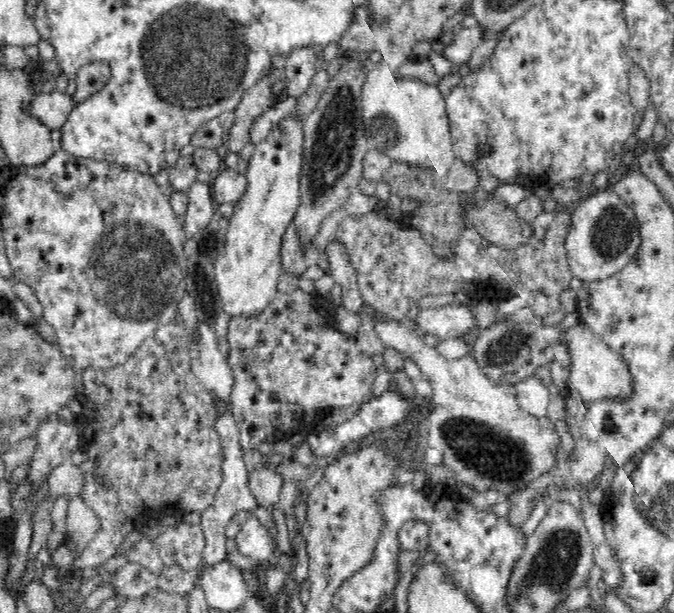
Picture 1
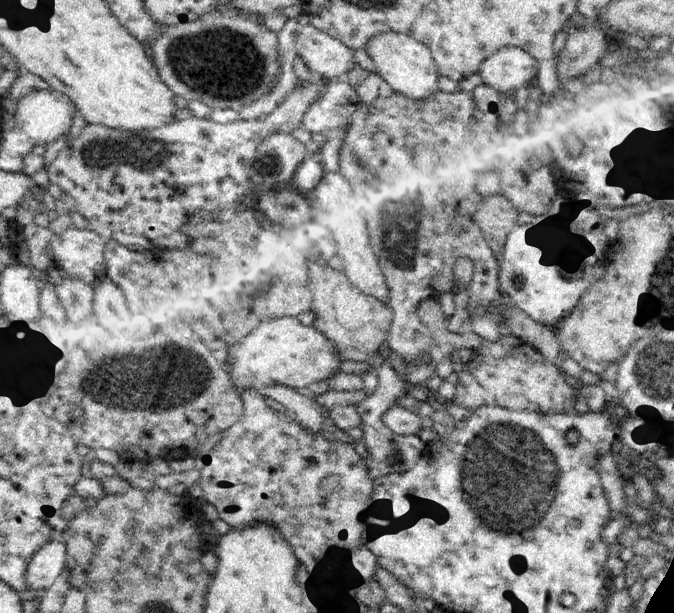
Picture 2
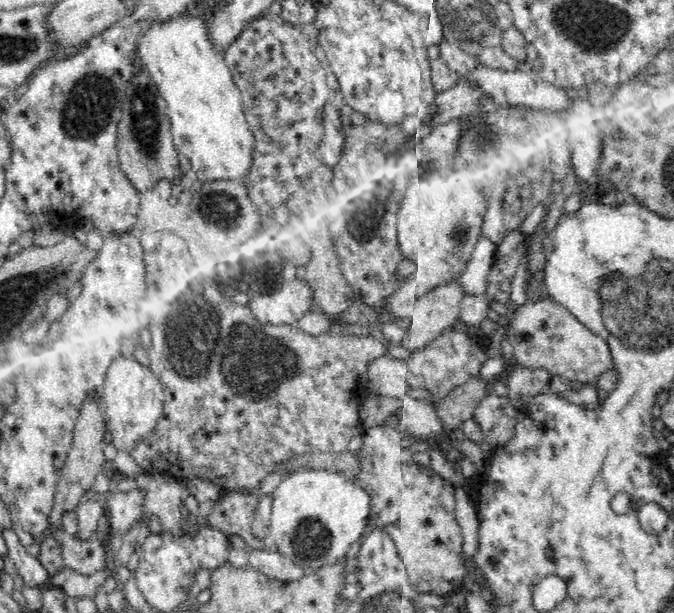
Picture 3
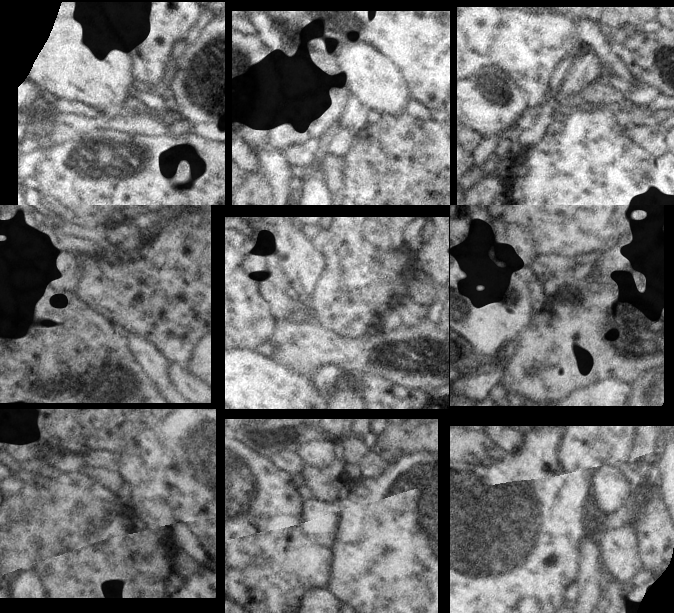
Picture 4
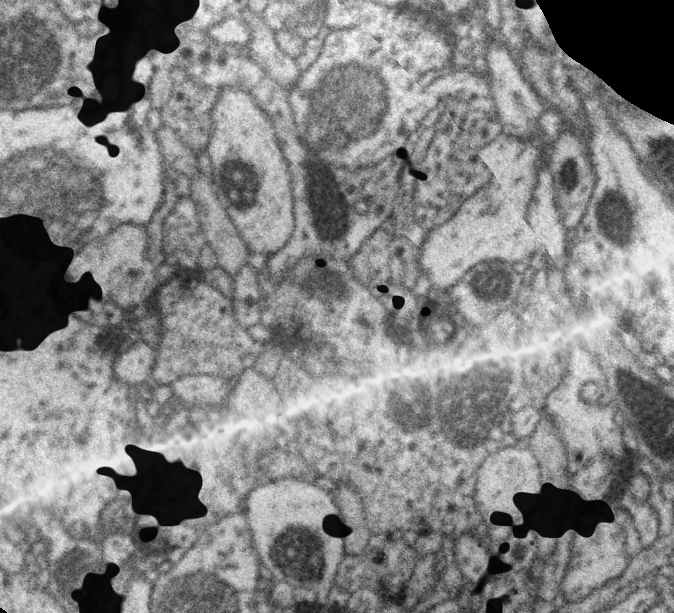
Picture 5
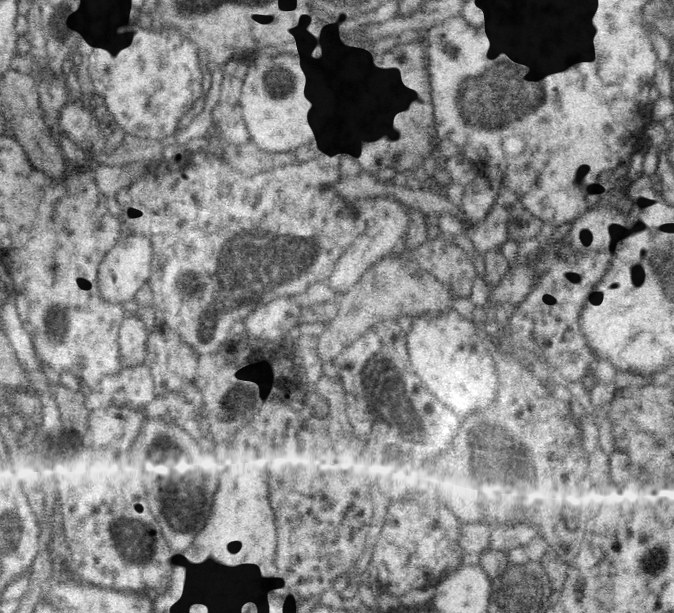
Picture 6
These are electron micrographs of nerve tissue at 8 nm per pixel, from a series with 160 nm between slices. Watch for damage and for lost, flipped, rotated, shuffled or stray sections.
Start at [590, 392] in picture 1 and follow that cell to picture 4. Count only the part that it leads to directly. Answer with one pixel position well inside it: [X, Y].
[381, 86]

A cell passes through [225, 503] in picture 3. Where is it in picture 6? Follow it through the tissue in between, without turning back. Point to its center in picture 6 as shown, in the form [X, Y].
[227, 117]

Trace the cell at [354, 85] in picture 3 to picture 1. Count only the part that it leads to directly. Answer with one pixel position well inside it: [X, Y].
[252, 540]

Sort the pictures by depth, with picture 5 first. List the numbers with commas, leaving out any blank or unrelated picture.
5, 3, 6, 2, 4, 1

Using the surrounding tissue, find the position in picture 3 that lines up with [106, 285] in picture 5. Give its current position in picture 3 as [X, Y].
[557, 363]

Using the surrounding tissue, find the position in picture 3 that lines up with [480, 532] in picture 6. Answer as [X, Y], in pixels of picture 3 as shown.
[432, 79]

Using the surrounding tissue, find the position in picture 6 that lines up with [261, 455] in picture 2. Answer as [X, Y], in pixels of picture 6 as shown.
[540, 335]

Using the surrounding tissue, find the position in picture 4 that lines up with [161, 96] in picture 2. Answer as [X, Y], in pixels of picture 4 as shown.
[159, 103]

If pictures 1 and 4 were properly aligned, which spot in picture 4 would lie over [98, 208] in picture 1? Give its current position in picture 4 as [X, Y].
[297, 534]

